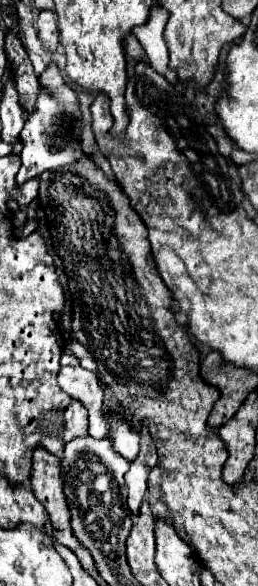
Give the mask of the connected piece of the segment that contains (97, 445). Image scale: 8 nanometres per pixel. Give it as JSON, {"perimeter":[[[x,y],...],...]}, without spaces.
{"perimeter":[[[80,436],[70,440],[64,446],[64,458],[60,460],[62,466],[62,482],[64,494],[72,512],[72,494],[78,494],[78,476],[96,476],[96,472],[128,472],[130,464],[122,460],[112,448],[108,438],[92,438]]]}

